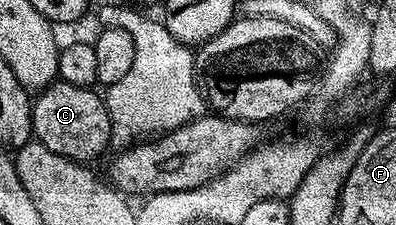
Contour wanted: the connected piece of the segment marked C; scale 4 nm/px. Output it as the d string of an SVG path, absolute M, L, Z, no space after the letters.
M56 81L33 103L31 123L33 135L38 142L66 159L77 163L90 164L111 143L111 123L113 117L107 112L107 104L102 94L90 87L78 87Z

